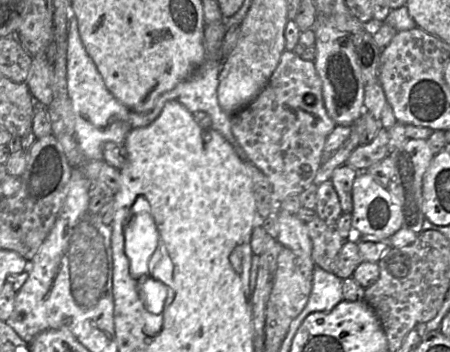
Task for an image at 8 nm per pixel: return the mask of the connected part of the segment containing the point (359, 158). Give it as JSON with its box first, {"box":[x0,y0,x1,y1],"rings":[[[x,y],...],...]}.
{"box":[345,129,389,171],"rings":[[[378,129],[375,138],[367,145],[359,145],[349,156],[345,164],[357,171],[365,171],[389,154],[389,135],[387,129]]]}

